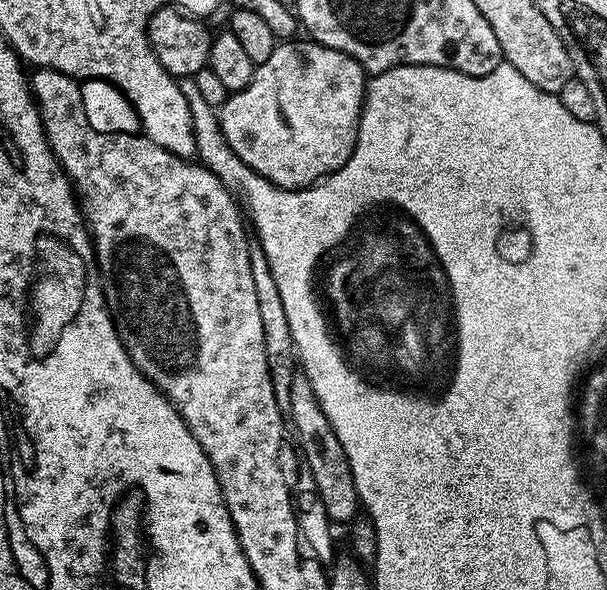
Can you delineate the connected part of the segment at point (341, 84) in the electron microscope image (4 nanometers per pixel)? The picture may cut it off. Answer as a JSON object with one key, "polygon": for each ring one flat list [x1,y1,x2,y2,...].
{"polygon":[[297,42,277,43,274,54,266,58,266,62,256,65,256,73,250,82,241,92,234,92,218,109,222,134,226,134,226,142,238,154,242,163,248,164,263,179,278,185,279,188,307,188,308,185,323,181,324,177,331,172,337,172,343,164,350,158,350,154,356,145,358,138,358,126,360,125,360,112,364,109,364,94,366,91,366,73,364,67,357,60,350,58,344,52,339,52,333,48,327,48,315,42,308,44,296,44]]}

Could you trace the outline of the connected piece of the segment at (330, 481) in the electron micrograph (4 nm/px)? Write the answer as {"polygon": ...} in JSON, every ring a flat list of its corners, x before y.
{"polygon":[[303,374,293,375,290,386,290,428,296,431,296,440,300,443,302,463,310,466,310,474,314,474,314,486,322,498,322,506,326,506,326,514,333,525,347,525,357,519,358,501,354,478,350,474,350,462,346,458,346,450,342,450,342,442,334,432,334,426,326,418,318,398,314,394,314,386]]}

